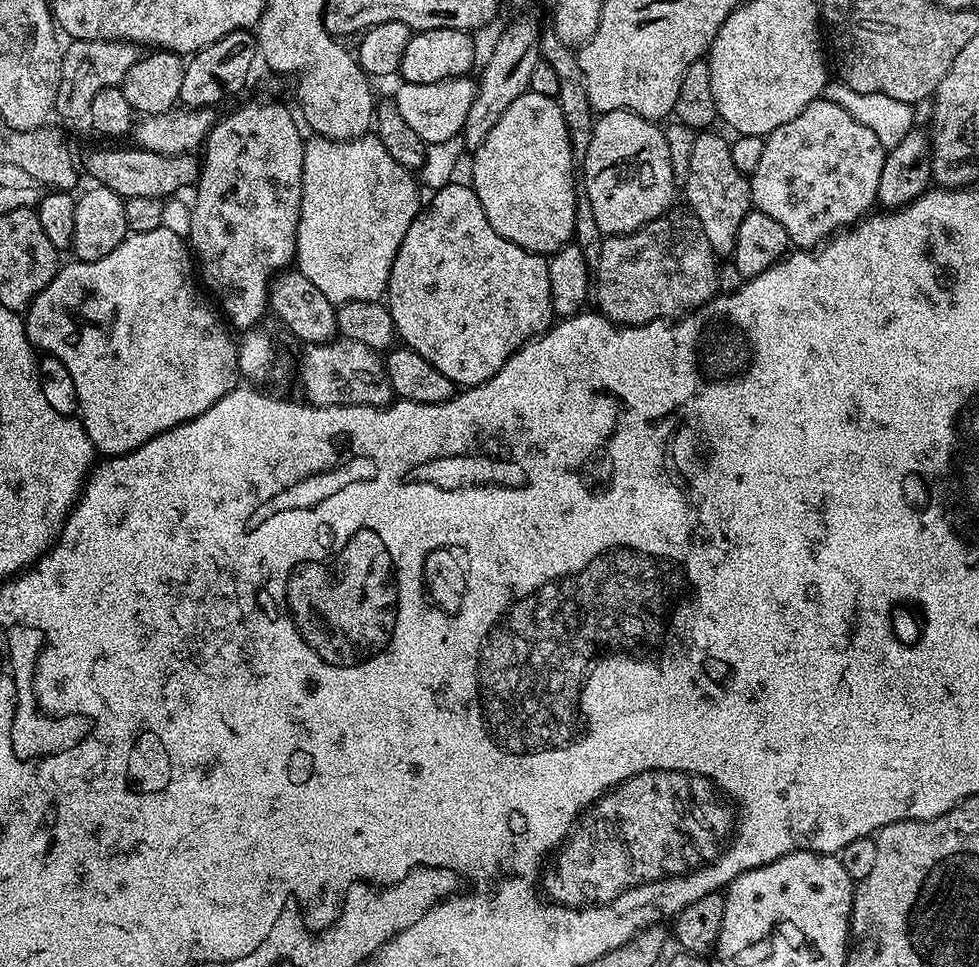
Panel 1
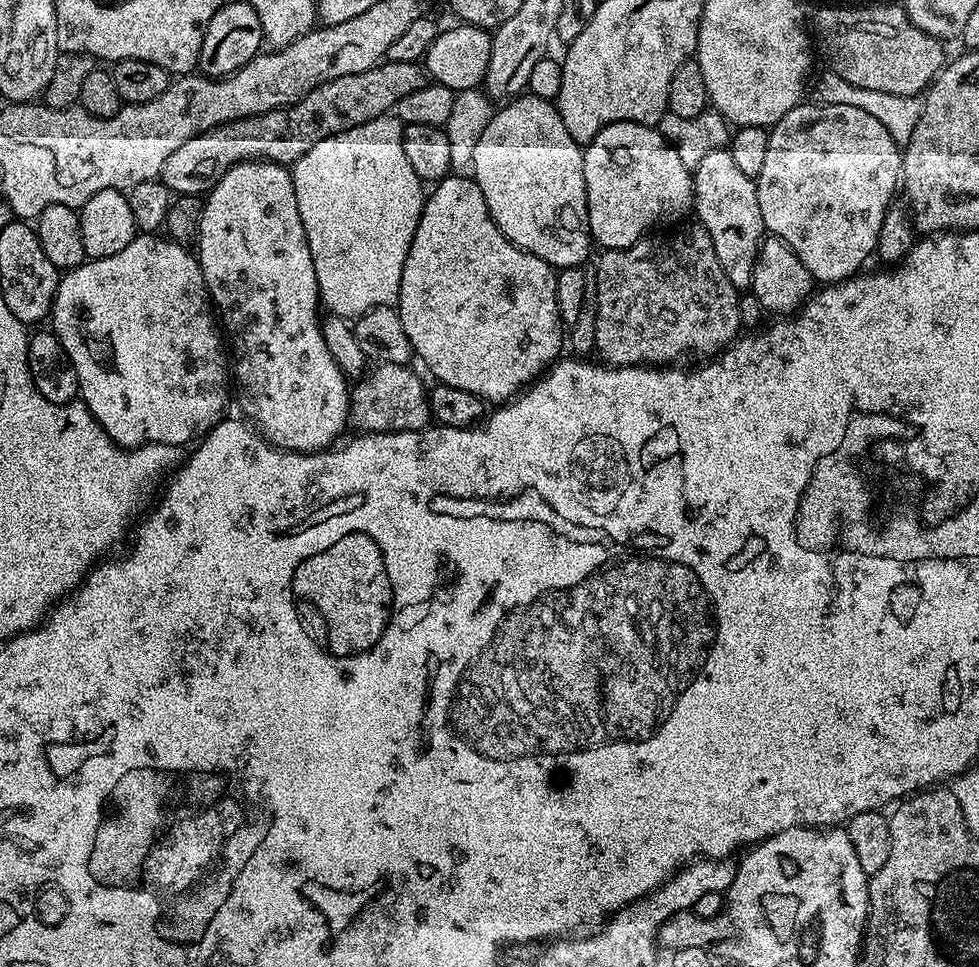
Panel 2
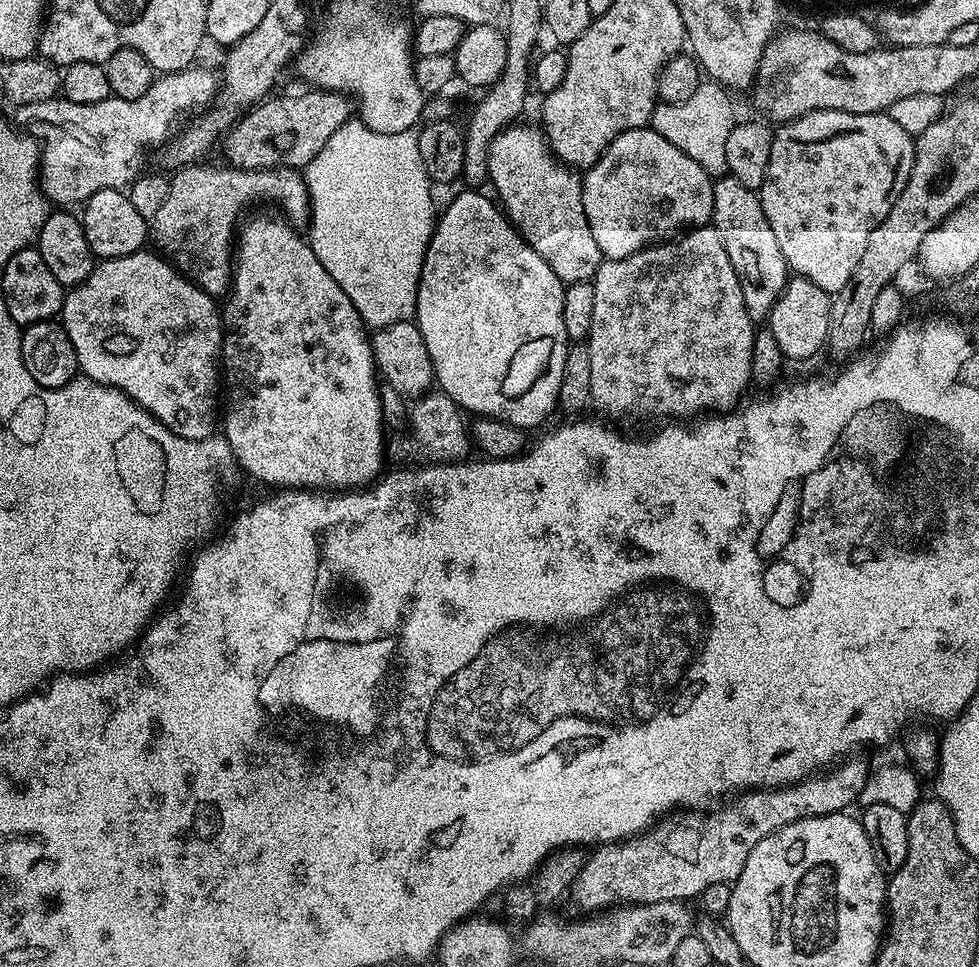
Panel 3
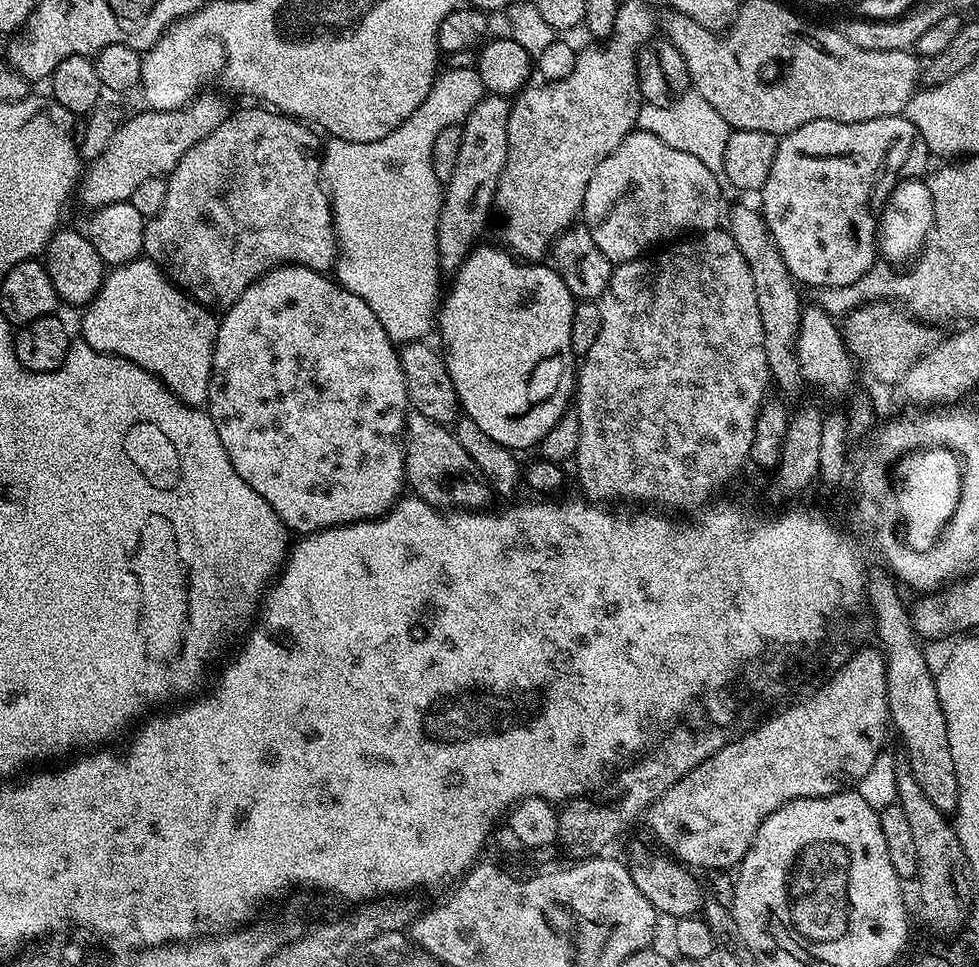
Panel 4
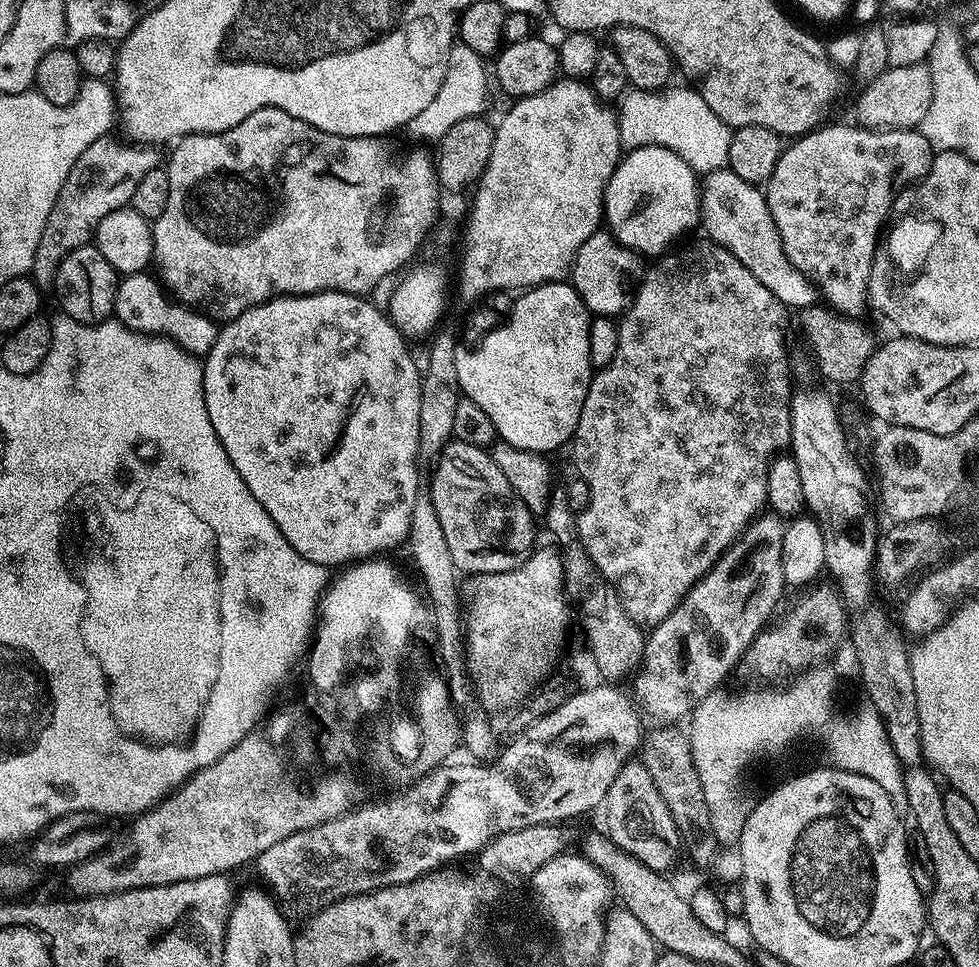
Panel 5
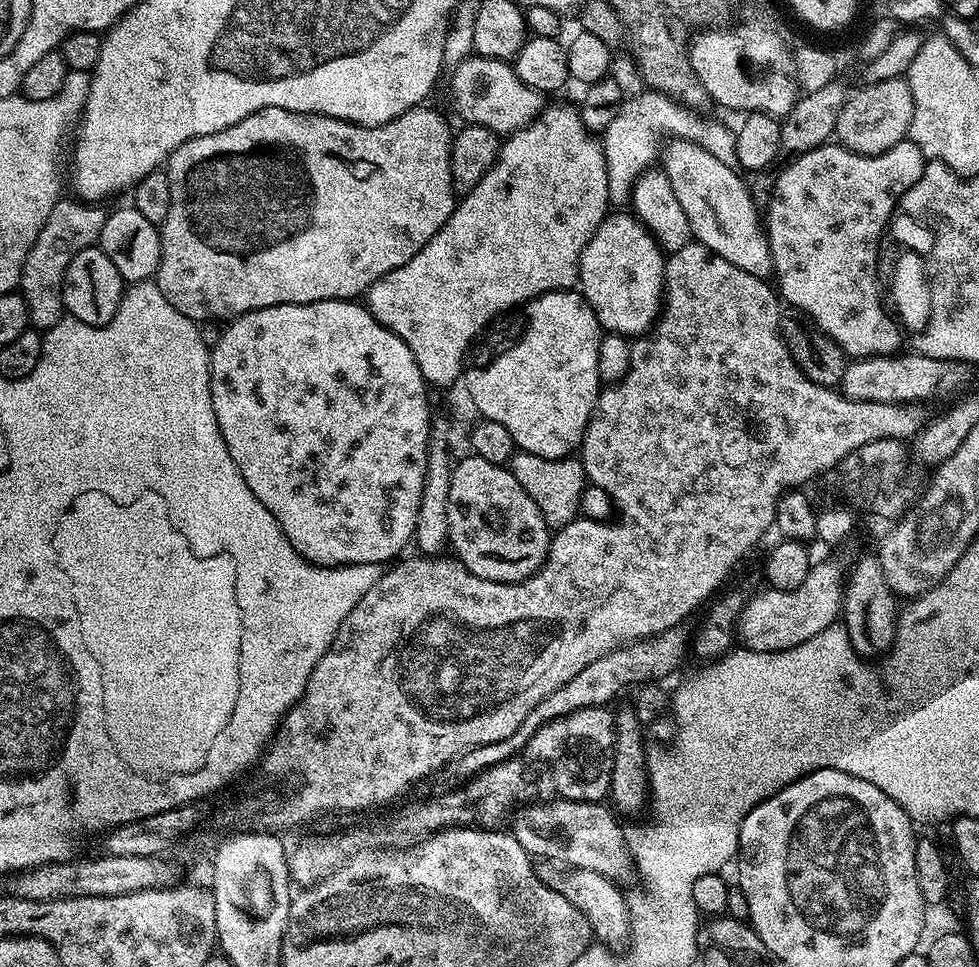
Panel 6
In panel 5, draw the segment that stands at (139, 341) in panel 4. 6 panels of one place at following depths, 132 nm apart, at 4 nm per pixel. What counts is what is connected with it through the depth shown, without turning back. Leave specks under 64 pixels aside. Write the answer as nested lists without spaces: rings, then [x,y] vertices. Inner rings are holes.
[[[147,271],[125,275],[119,281],[116,290],[115,319],[125,324],[130,330],[143,334],[159,334],[173,340],[185,352],[191,352],[197,358],[207,356],[214,346],[218,331],[217,321],[203,316],[187,304],[177,302],[166,294],[161,281],[155,275],[148,276]]]

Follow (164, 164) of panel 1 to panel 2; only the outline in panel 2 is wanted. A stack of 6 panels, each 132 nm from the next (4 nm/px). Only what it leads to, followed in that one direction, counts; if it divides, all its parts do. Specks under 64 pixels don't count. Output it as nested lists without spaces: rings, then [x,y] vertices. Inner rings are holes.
[[[381,61],[361,74],[343,75],[323,83],[287,109],[232,120],[190,138],[170,154],[160,178],[175,195],[197,197],[205,195],[226,170],[244,160],[272,160],[290,166],[318,142],[387,115],[394,104],[399,105],[406,97],[426,88],[429,82],[427,69],[419,61]]]

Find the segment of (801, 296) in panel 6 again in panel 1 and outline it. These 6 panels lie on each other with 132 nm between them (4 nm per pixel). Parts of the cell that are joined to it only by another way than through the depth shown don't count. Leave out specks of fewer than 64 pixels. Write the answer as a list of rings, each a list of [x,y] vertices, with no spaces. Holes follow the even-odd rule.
[[[823,98],[812,100],[798,118],[790,118],[790,122],[764,137],[758,170],[750,173],[752,207],[762,214],[770,214],[774,222],[782,222],[789,241],[797,249],[815,249],[873,211],[885,151],[878,137],[867,126],[862,126],[862,122],[846,114],[842,106]]]

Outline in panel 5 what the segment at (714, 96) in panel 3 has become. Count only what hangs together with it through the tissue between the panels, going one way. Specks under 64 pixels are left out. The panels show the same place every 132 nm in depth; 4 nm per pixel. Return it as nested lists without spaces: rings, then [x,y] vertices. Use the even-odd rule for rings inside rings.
[[[669,86],[659,92],[647,92],[641,88],[629,87],[618,100],[620,118],[620,143],[625,149],[642,146],[662,146],[674,150],[682,162],[686,162],[698,174],[716,172],[726,168],[724,152],[730,154],[730,138],[733,129],[728,127],[710,106],[696,93],[695,88]]]

